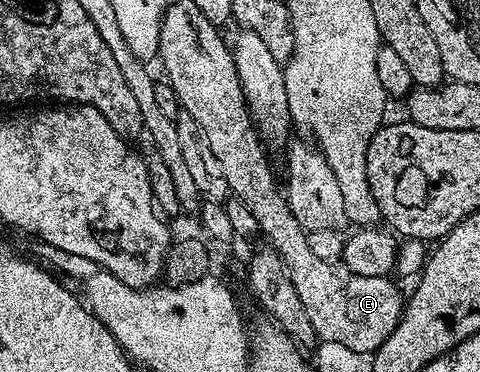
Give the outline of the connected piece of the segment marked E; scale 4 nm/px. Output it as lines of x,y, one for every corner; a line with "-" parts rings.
212,21
209,25
192,25
192,27
194,27
194,45
196,45
196,65
162,63
163,70
169,77
167,80
170,82
170,87
176,92
179,106
183,112
192,115
199,126
206,131
207,139
214,155
218,158
219,166
222,167
222,175
226,177
231,194
250,209
250,214
254,215
260,224
263,236
268,236
267,242
283,259
284,266
287,267
290,279
294,283
294,291
298,291
298,299
302,299
304,310
317,338
320,341
342,343
342,347
350,347
350,351
355,353
365,355
375,353
382,347
382,343
386,343
386,339
390,339
404,316
405,294
404,296
400,294
400,289
392,282
391,276
358,275
346,268
343,263
317,259
314,251
310,251
308,233
300,226
300,220
289,206
285,194
281,190
280,193
276,190
276,177
268,166
267,155
264,154
266,145
248,111
248,102
244,99
244,92
236,74
229,42
226,37
224,41
223,35
219,33
217,22

